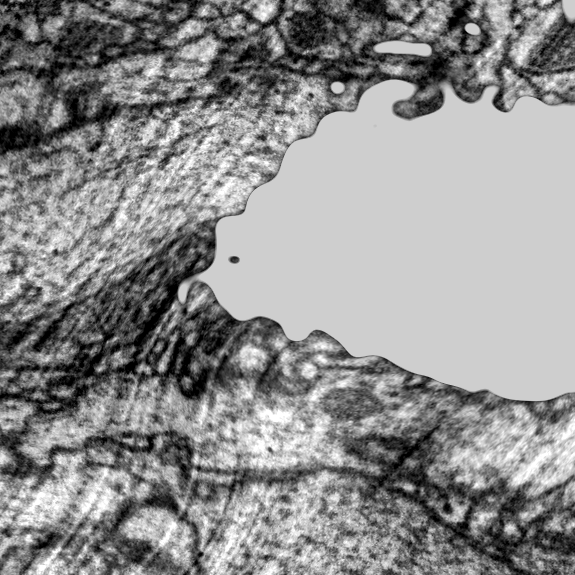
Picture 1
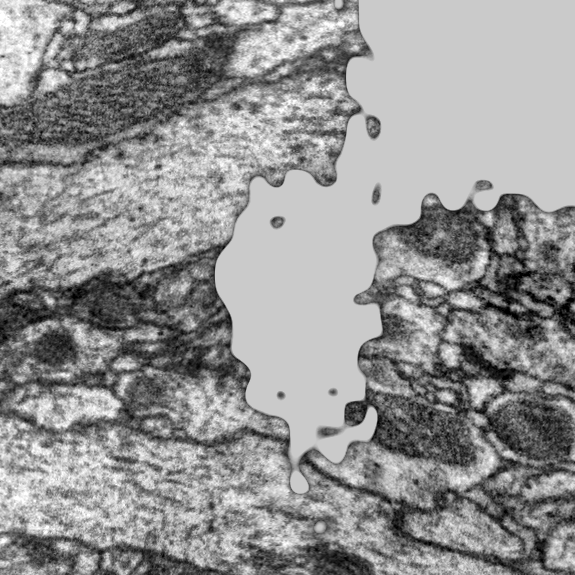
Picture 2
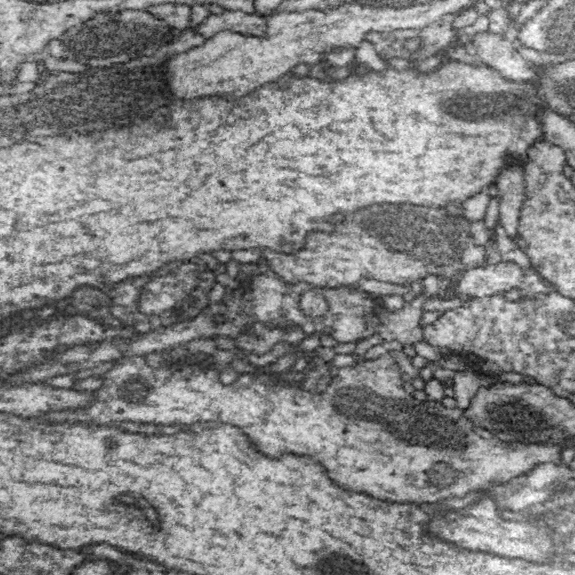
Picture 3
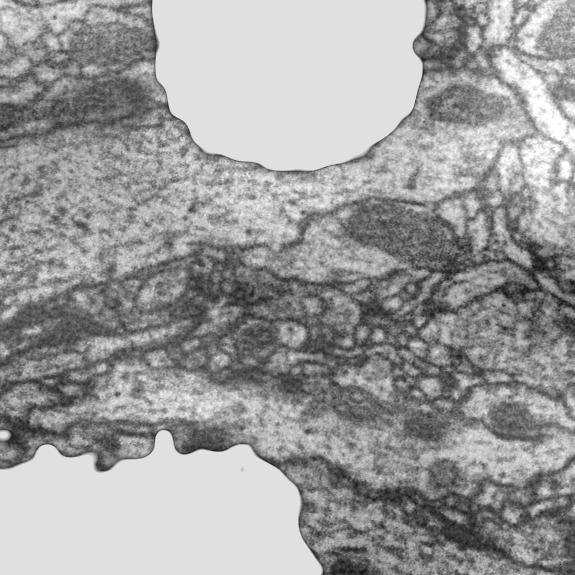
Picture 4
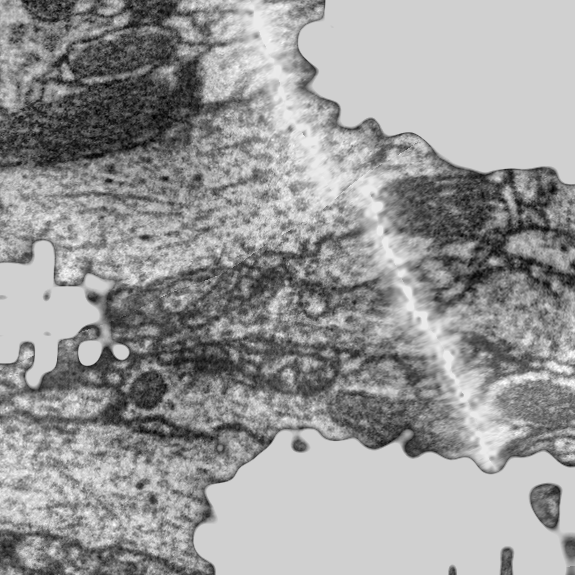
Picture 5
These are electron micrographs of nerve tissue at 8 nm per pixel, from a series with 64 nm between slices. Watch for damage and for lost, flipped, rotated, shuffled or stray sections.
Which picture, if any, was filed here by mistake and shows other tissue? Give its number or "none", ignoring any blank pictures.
none

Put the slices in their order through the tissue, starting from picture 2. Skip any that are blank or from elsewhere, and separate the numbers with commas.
2, 5, 3, 4, 1

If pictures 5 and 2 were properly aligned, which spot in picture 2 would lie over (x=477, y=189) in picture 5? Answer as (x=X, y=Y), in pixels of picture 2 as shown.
(x=460, y=224)

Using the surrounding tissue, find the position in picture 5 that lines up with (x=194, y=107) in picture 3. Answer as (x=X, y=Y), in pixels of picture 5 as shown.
(x=192, y=120)

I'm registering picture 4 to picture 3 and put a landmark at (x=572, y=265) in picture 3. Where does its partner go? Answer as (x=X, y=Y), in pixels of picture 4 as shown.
(x=572, y=265)

